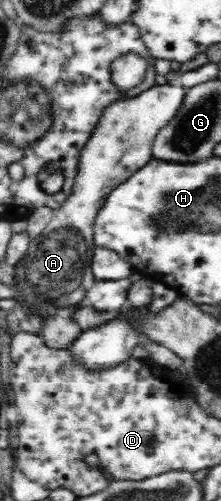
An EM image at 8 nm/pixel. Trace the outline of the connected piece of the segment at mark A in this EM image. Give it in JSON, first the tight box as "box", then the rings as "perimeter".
{"box":[16,82,187,320],"perimeter":[[[175,82],[165,83],[164,85],[155,85],[149,90],[137,95],[135,98],[123,98],[123,100],[113,102],[101,116],[101,122],[97,126],[93,136],[89,138],[89,143],[81,152],[80,172],[77,174],[76,184],[73,186],[73,192],[68,200],[63,202],[61,208],[54,210],[49,224],[44,228],[35,240],[30,241],[27,254],[20,261],[18,267],[16,290],[19,296],[16,301],[22,304],[24,308],[32,308],[34,317],[41,320],[43,312],[47,310],[49,305],[61,306],[65,304],[65,300],[61,300],[61,296],[81,288],[81,298],[83,298],[83,290],[87,290],[91,286],[91,282],[95,282],[91,270],[91,260],[93,260],[93,252],[96,246],[93,244],[93,223],[97,216],[97,211],[102,205],[104,198],[118,184],[121,184],[134,170],[143,166],[151,154],[151,145],[161,128],[164,128],[177,112],[184,105],[185,94],[187,89]]]}

